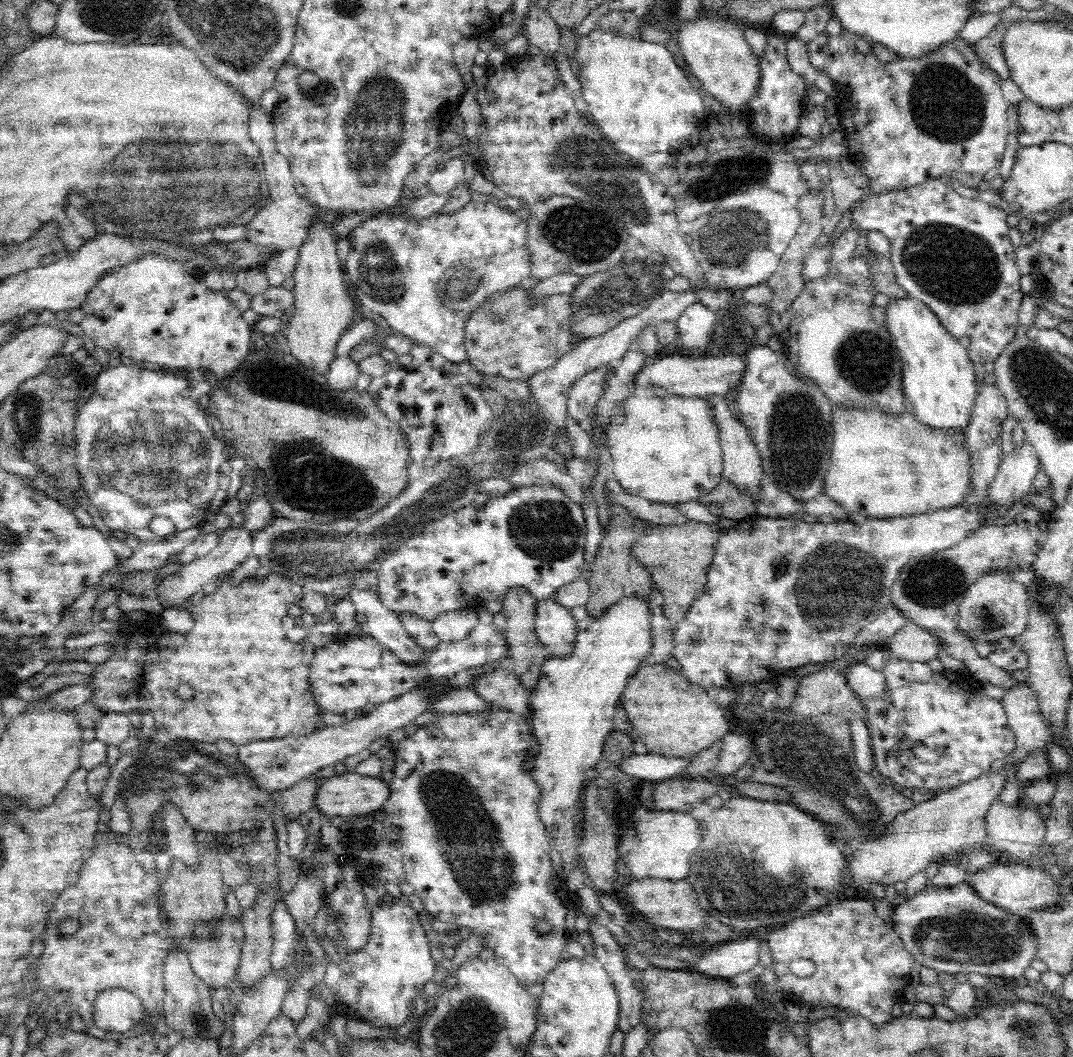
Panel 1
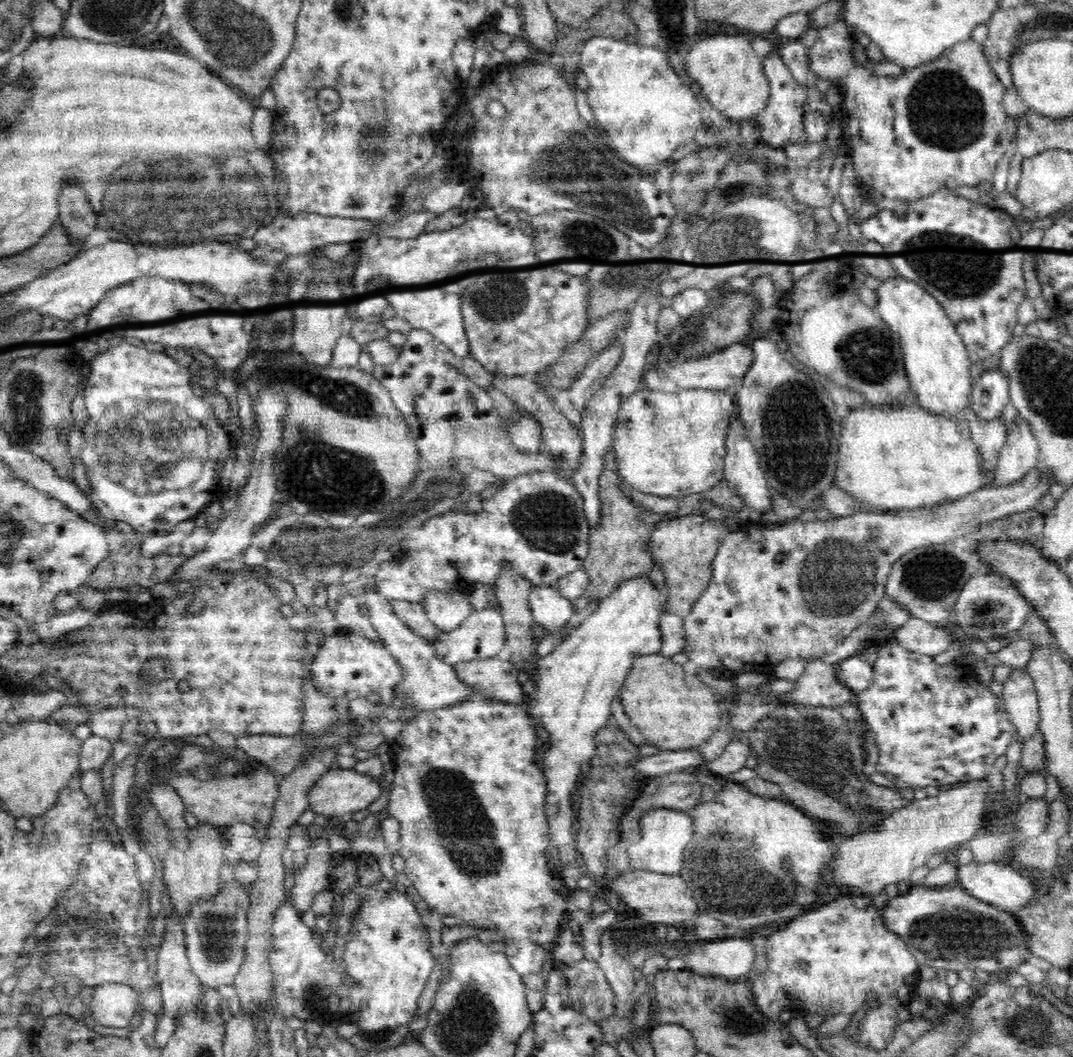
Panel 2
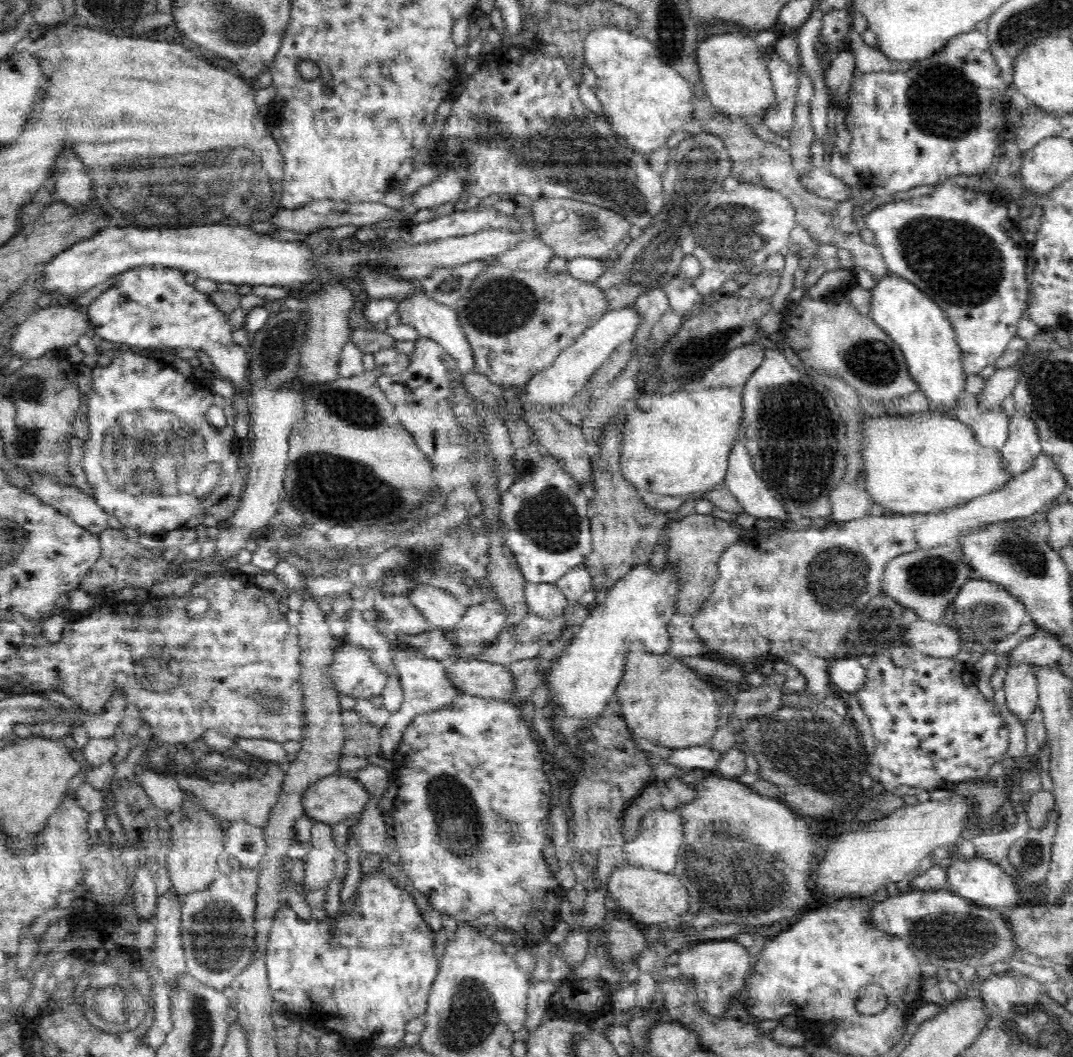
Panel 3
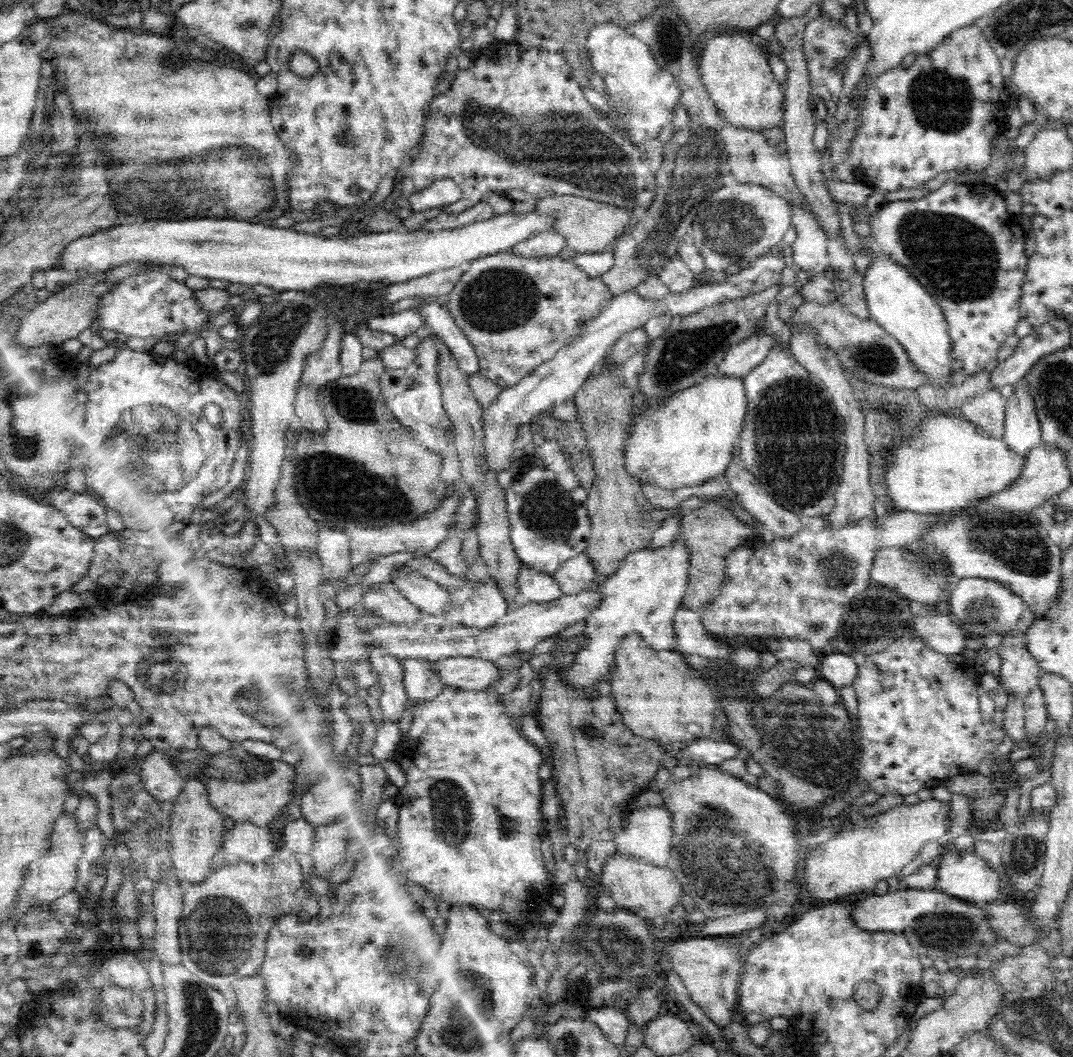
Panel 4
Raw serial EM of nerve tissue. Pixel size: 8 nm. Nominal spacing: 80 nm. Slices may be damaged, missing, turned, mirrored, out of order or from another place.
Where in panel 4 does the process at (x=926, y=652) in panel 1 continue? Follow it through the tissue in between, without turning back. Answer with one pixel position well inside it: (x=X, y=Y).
(x=942, y=633)

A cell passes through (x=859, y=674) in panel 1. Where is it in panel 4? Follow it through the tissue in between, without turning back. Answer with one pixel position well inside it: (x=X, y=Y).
(x=840, y=669)

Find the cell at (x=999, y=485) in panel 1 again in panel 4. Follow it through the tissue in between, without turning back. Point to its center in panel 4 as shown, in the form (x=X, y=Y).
(x=1023, y=429)

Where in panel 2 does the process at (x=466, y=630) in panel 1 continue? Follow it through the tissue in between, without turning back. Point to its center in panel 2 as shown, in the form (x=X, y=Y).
(x=446, y=611)

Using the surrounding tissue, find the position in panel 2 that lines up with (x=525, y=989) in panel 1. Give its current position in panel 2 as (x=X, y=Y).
(x=525, y=987)

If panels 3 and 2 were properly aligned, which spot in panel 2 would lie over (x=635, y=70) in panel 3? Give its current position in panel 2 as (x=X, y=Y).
(x=636, y=79)

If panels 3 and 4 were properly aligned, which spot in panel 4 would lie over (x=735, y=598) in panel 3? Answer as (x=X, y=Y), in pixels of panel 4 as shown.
(x=733, y=595)

